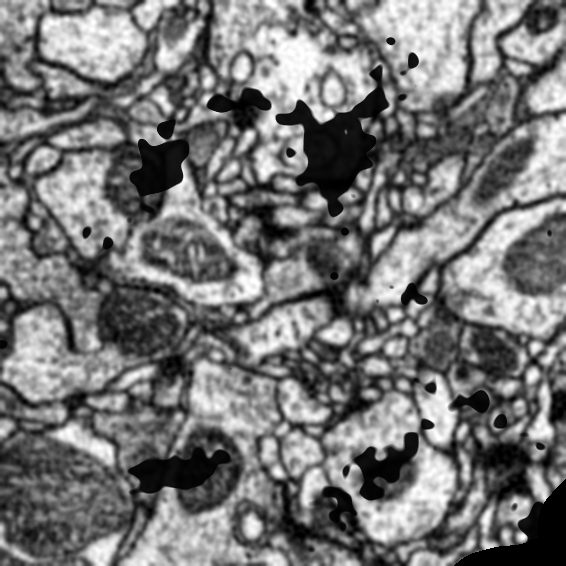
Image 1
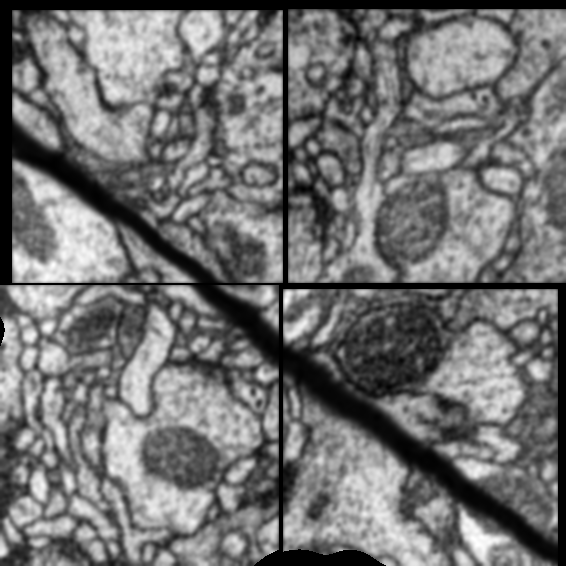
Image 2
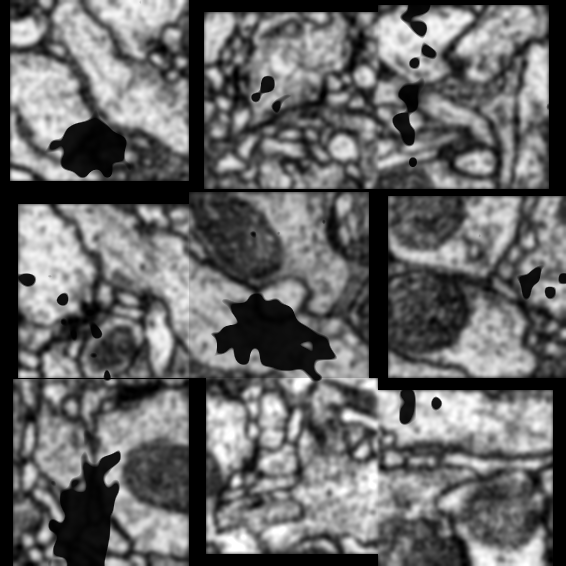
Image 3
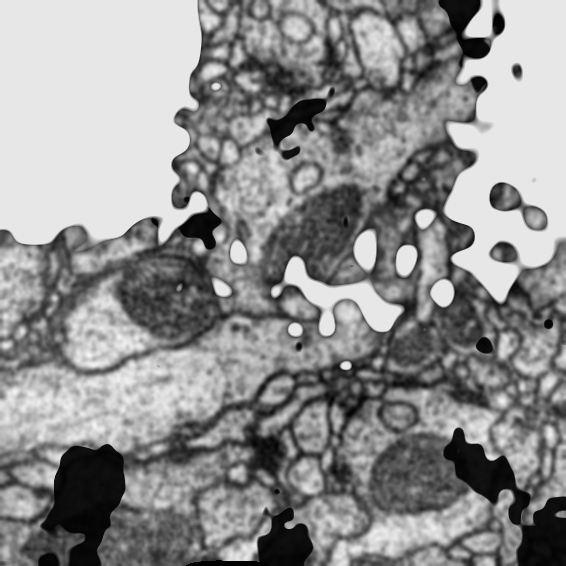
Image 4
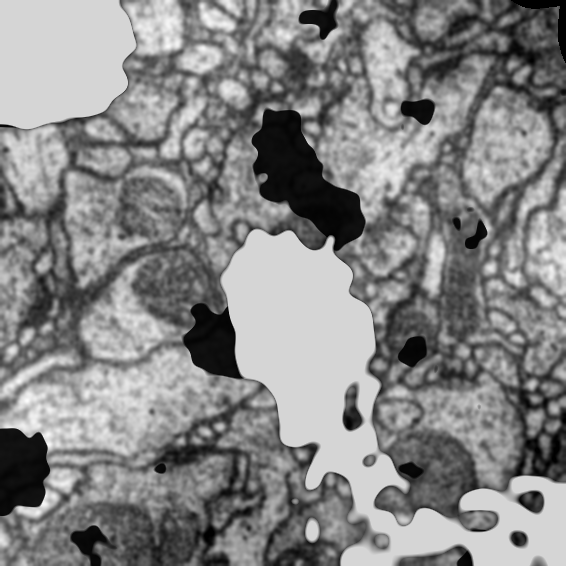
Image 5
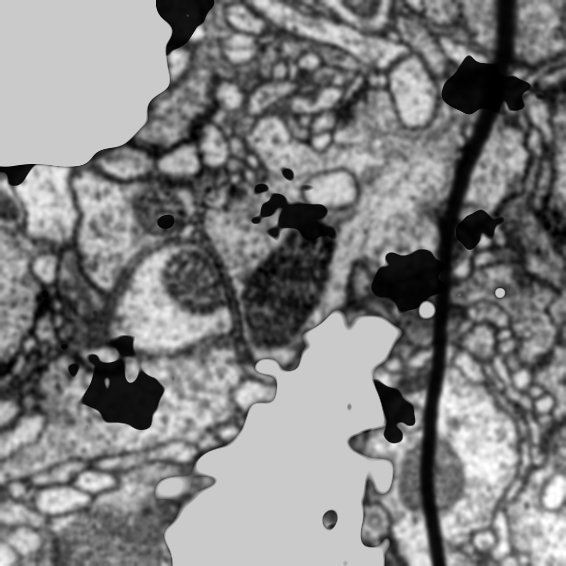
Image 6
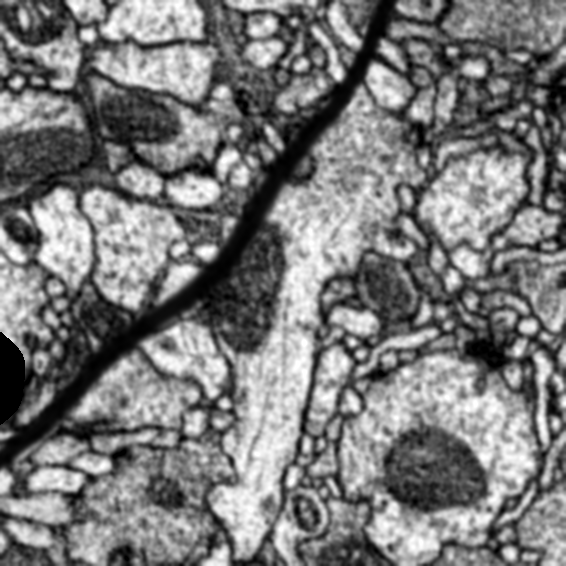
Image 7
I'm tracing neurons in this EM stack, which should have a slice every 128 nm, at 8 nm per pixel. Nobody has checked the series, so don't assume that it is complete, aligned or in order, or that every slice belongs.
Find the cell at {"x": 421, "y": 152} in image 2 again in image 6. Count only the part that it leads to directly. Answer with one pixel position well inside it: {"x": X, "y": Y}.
{"x": 213, "y": 147}

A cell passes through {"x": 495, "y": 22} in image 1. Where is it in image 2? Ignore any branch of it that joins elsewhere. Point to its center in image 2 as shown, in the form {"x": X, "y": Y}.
{"x": 118, "y": 135}

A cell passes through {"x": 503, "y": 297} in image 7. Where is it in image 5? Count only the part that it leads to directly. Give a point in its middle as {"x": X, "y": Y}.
{"x": 503, "y": 323}

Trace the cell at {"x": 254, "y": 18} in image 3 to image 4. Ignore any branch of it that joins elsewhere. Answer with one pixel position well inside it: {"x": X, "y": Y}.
{"x": 334, "y": 25}

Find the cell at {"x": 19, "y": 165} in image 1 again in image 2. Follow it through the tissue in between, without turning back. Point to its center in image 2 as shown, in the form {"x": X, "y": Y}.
{"x": 502, "y": 155}

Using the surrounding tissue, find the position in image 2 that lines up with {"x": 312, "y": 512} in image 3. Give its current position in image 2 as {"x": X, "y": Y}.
{"x": 304, "y": 506}

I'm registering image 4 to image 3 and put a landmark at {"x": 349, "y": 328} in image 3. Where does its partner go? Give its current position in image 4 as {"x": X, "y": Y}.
{"x": 207, "y": 325}

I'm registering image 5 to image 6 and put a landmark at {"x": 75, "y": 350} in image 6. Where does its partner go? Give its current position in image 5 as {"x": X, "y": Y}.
{"x": 68, "y": 349}

